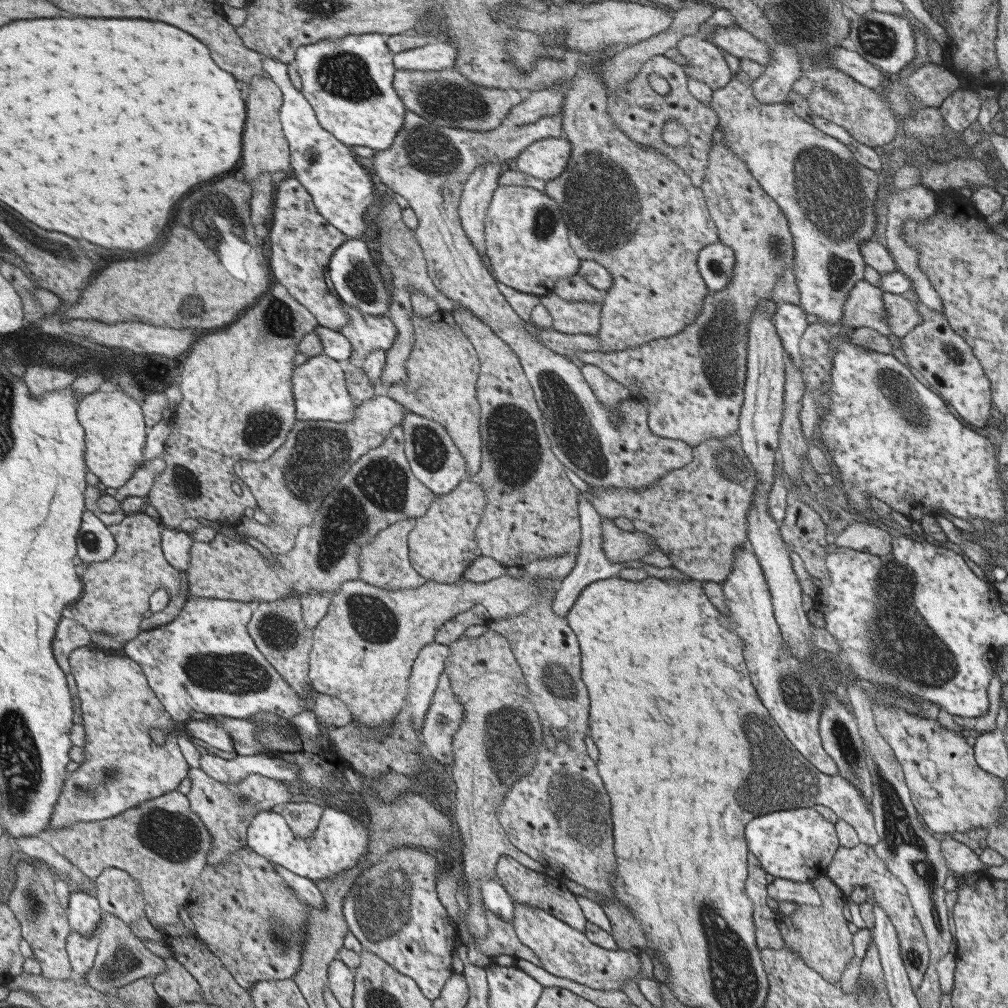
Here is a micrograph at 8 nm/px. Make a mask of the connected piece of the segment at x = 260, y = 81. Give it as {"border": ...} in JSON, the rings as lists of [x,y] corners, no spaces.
{"border":[[[253,76],[253,81],[249,83],[249,86],[253,92],[246,98],[248,120],[245,127],[244,161],[241,166],[245,180],[251,183],[265,172],[269,174],[286,172],[288,175],[293,175],[292,151],[289,150],[289,142],[279,116],[284,102],[283,92],[277,83],[264,76]]]}

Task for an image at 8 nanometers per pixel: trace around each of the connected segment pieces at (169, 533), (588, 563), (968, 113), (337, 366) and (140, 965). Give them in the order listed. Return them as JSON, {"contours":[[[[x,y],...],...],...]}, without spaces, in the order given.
{"contours":[[[[166,528],[162,532],[165,558],[179,571],[189,571],[194,541],[191,534],[181,530]]],[[[579,497],[579,517],[582,540],[576,548],[575,564],[573,564],[573,567],[569,570],[569,574],[560,580],[557,591],[552,598],[552,610],[555,611],[557,615],[564,618],[573,603],[575,603],[575,599],[579,597],[579,593],[581,593],[585,587],[597,580],[616,577],[617,573],[625,568],[623,563],[609,562],[609,560],[605,558],[605,553],[602,549],[601,516],[595,512],[595,509],[593,509],[591,504],[585,501],[583,497]]],[[[960,89],[946,97],[937,107],[937,112],[944,119],[945,126],[951,131],[963,132],[965,128],[977,121],[979,96],[970,89]]],[[[324,352],[311,357],[296,367],[294,372],[294,394],[296,397],[297,418],[299,421],[351,422],[356,417],[359,402],[348,389],[343,362],[329,357]]],[[[104,910],[99,953],[93,968],[86,974],[85,982],[101,993],[117,991],[143,977],[153,977],[165,972],[166,960],[145,948],[143,941],[132,931],[129,923]]]]}

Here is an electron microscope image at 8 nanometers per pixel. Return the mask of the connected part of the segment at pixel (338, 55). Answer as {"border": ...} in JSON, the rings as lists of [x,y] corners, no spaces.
{"border":[[[351,33],[342,39],[329,39],[297,49],[295,68],[302,80],[302,94],[317,110],[317,117],[325,130],[334,134],[346,146],[364,146],[377,151],[392,149],[397,135],[404,128],[406,107],[394,82],[397,68],[395,53],[389,48],[388,35]]]}

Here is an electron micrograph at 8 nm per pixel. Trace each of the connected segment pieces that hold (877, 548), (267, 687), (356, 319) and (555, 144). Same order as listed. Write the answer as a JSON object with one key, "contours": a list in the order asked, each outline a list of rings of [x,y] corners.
{"contours":[[[[863,522],[848,524],[834,539],[836,546],[877,556],[889,554],[892,549],[892,536],[887,531]]],[[[188,596],[186,602],[183,604],[183,612],[175,619],[175,621],[161,626],[151,631],[143,631],[141,635],[137,636],[133,641],[126,643],[123,651],[128,657],[136,660],[143,667],[150,685],[153,687],[157,698],[161,700],[165,709],[172,714],[174,720],[179,722],[191,721],[191,714],[193,712],[203,712],[212,717],[231,717],[240,719],[250,719],[257,713],[273,713],[281,715],[286,719],[292,719],[294,716],[301,714],[302,712],[313,711],[317,705],[317,692],[313,689],[309,698],[301,698],[300,694],[297,694],[296,690],[285,680],[285,677],[268,661],[268,658],[259,650],[259,647],[254,642],[249,632],[249,626],[252,622],[253,615],[255,613],[256,604],[252,602],[239,602],[229,601],[228,599],[209,599],[195,596]]],[[[343,304],[352,321],[339,329],[353,345],[354,356],[350,359],[365,362],[369,354],[376,350],[389,350],[397,338],[397,328],[387,315],[373,316],[361,312],[354,306]]],[[[545,138],[533,142],[511,162],[512,168],[533,178],[553,180],[563,173],[569,158],[569,142],[563,138]]]]}

